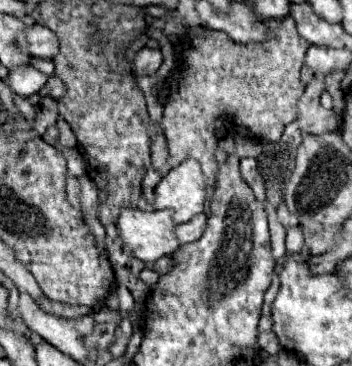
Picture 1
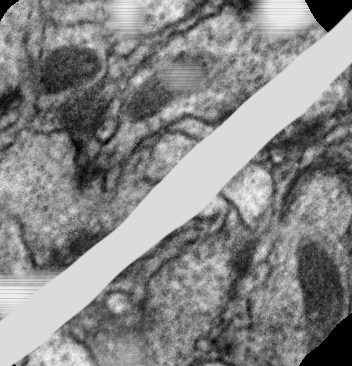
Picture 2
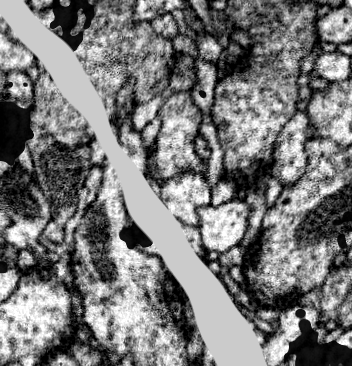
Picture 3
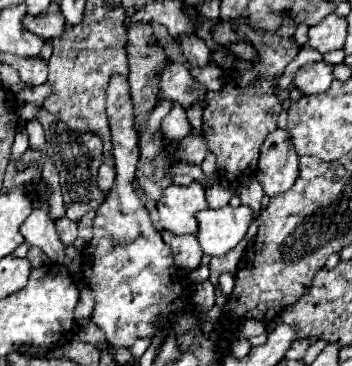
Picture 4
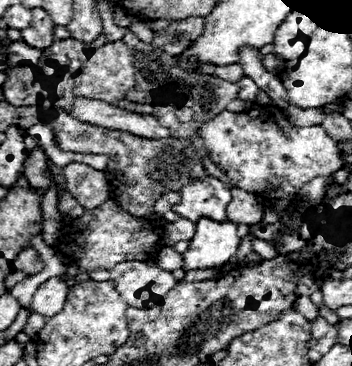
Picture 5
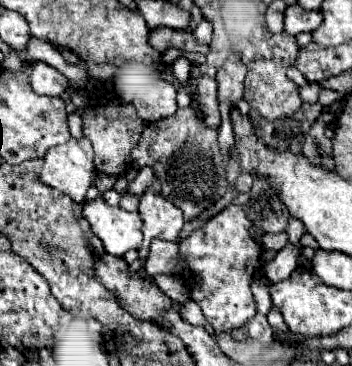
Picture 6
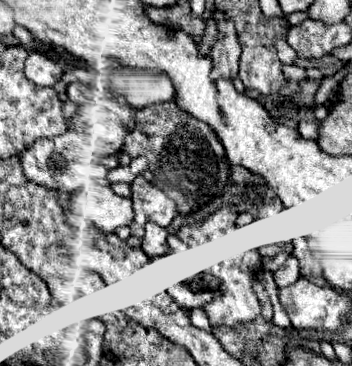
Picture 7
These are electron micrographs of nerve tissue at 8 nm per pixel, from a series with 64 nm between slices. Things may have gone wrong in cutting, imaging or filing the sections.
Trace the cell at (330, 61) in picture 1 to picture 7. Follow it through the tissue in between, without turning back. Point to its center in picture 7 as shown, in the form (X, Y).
(332, 5)

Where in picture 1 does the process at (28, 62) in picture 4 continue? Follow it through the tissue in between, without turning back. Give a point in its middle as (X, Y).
(312, 118)

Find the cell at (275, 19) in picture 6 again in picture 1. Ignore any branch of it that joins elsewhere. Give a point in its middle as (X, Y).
(264, 0)

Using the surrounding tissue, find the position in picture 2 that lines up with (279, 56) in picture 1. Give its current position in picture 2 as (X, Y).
(2, 185)

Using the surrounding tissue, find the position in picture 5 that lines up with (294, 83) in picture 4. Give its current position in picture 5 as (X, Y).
(57, 283)

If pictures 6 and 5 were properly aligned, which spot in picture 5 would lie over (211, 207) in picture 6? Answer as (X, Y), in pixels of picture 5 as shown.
(206, 153)

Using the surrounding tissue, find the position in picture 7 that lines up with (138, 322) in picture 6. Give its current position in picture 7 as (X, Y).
(145, 327)

